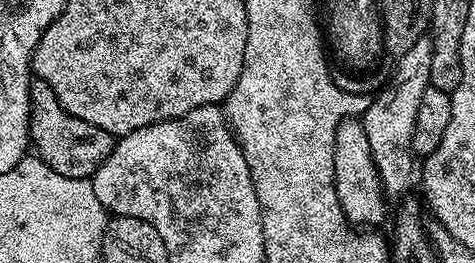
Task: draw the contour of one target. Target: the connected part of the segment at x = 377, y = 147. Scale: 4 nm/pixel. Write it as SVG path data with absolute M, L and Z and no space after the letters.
M422 37L411 49L394 60L395 68L391 71L391 80L379 91L376 99L372 98L361 116L365 138L369 140L369 153L373 153L373 165L377 165L379 180L383 186L383 194L388 200L398 201L408 194L413 186L413 180L407 176L407 159L413 154L411 142L413 141L413 125L417 125L417 109L421 105L421 96L425 89L431 86L429 77L430 64L433 61L433 45L430 38Z

